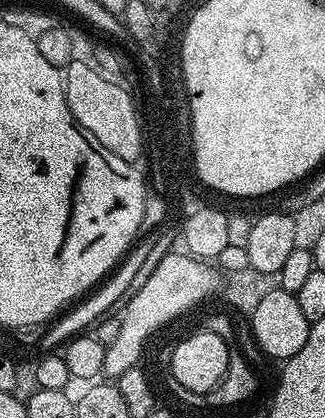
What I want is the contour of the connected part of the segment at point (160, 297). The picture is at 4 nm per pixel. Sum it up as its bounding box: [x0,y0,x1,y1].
[104,251,218,378]

